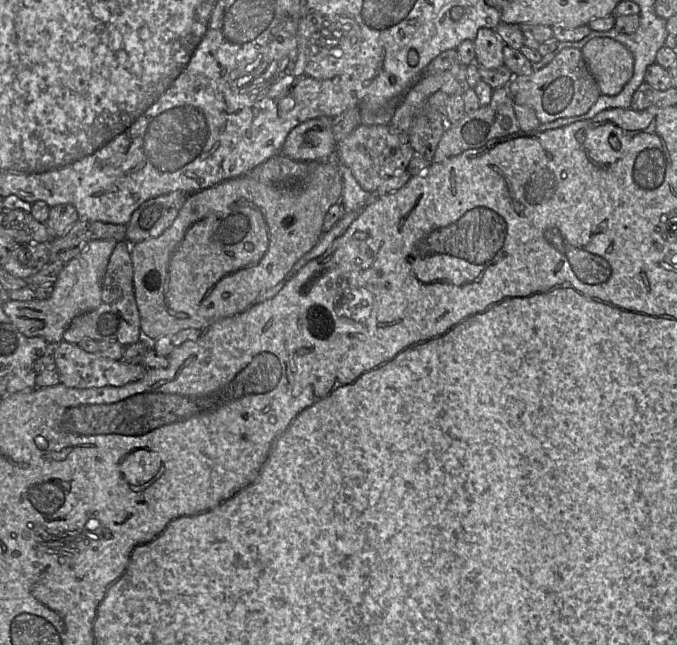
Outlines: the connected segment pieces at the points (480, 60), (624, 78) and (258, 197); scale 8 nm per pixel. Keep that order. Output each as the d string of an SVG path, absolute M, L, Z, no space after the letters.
M480 28L474 39L475 62L478 67L495 69L504 65L504 42L496 29Z
M594 38L581 49L602 95L619 94L632 78L634 57L631 51L612 38Z
M336 160L305 162L309 164L308 179L304 187L297 193L280 191L279 189L258 182L248 175L234 177L212 187L188 194L177 217L160 236L130 244L133 263L134 294L139 310L142 339L154 342L162 336L174 334L186 328L195 328L204 331L218 320L244 312L257 303L257 298L263 292L280 284L290 273L294 264L317 244L323 234L323 223L327 212L333 205L340 203L343 182Z

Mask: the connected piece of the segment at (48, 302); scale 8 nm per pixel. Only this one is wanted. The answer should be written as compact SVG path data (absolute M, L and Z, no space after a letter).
M103 239L90 242L67 262L54 283L53 293L45 300L7 300L3 310L12 323L26 337L42 337L50 345L63 341L63 334L71 321L101 304L102 281L110 256L118 240Z

